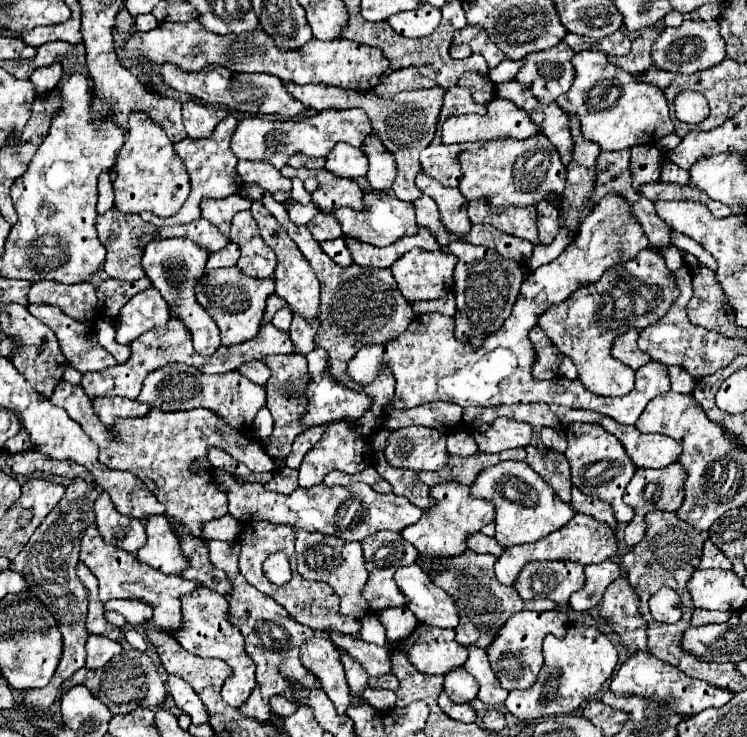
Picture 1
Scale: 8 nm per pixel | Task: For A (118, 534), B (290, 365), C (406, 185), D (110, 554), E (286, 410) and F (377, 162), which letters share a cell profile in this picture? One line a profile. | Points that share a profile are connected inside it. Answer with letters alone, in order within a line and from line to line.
A
B E
C
D
F

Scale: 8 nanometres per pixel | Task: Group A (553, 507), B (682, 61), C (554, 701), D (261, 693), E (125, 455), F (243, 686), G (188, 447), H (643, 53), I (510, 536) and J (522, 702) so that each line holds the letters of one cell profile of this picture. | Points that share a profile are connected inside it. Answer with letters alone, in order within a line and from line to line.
A I
B
C J
D
E G
F
H

